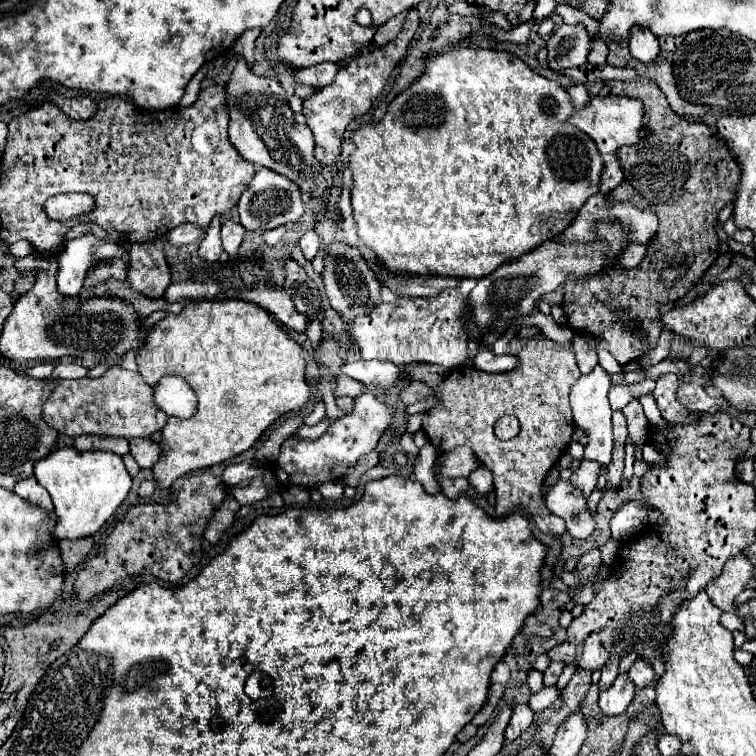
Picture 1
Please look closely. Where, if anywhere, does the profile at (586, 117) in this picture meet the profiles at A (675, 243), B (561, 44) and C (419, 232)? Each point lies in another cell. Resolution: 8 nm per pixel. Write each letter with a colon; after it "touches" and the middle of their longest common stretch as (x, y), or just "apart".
A: touches (642, 118)
B: apart
C: touches (583, 132)

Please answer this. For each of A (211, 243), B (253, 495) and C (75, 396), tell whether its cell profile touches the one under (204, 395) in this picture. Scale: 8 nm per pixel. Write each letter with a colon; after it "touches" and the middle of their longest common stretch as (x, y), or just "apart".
A: apart
B: apart
C: touches (143, 379)

